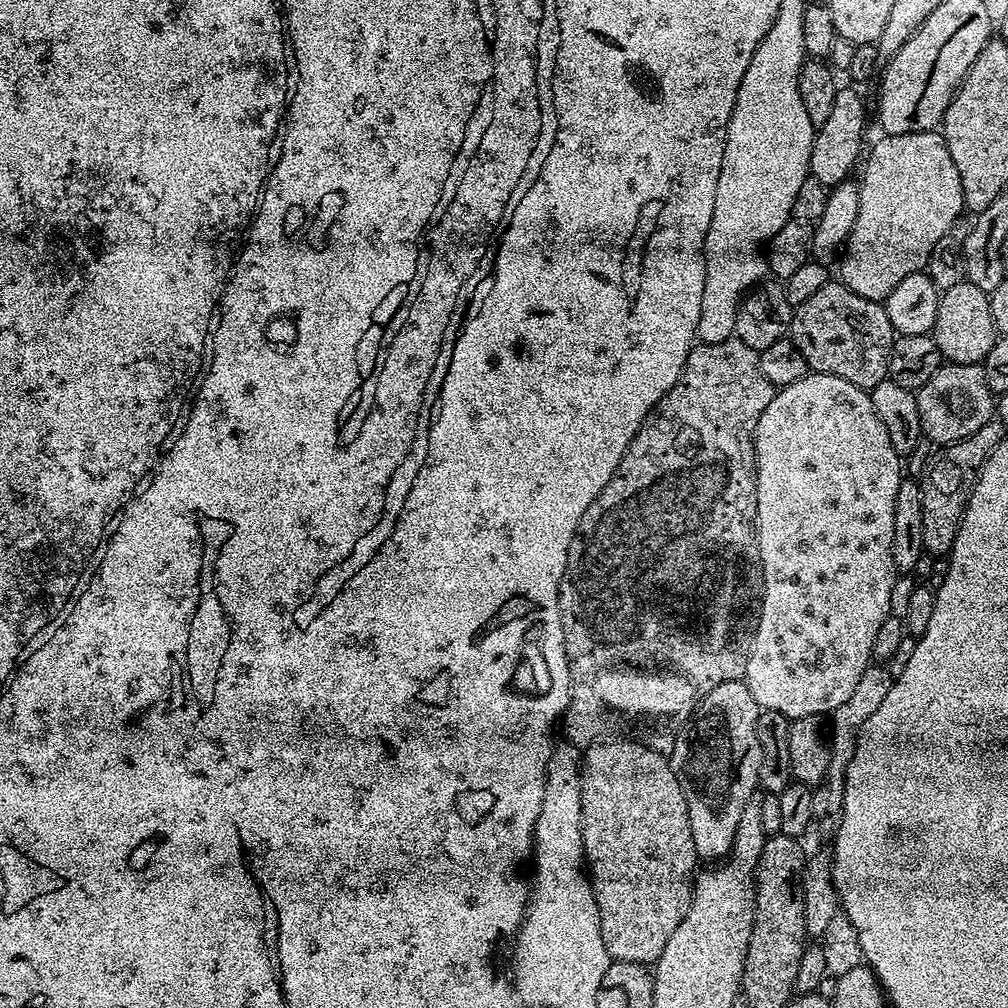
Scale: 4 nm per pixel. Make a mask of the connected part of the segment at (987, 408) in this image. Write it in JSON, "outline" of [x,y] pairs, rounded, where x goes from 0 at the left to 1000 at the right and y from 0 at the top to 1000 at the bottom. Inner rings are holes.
{"outline":[[[934,360],[927,375],[909,389],[909,398],[914,430],[929,442],[962,435],[966,427],[974,427],[986,416],[986,390],[972,361]]]}

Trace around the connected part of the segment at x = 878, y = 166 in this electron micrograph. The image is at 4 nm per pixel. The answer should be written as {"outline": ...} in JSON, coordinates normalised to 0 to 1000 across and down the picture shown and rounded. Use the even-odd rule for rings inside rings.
{"outline":[[[932,130],[904,131],[890,135],[877,133],[874,136],[866,145],[865,152],[863,147],[856,160],[857,176],[851,179],[851,216],[847,216],[847,224],[832,259],[832,277],[838,284],[847,288],[847,292],[870,300],[880,298],[895,276],[920,267],[923,252],[927,244],[931,244],[931,236],[943,228],[953,217],[952,210],[957,209],[950,165],[946,165],[946,157],[942,157],[942,149]]]}

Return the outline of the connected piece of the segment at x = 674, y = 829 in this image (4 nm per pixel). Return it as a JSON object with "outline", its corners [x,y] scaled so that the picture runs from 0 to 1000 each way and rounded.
{"outline":[[[596,733],[590,738],[582,739],[577,746],[575,775],[577,776],[579,856],[587,875],[587,886],[593,899],[597,935],[601,935],[601,942],[608,953],[629,954],[640,958],[650,957],[657,942],[661,942],[661,935],[665,935],[665,927],[669,927],[669,923],[673,923],[673,919],[677,919],[677,911],[681,911],[681,903],[685,903],[687,875],[692,861],[692,850],[685,827],[685,812],[681,804],[681,792],[677,788],[677,780],[673,780],[673,772],[669,768],[664,751],[658,750],[656,746],[645,744],[628,734]]]}

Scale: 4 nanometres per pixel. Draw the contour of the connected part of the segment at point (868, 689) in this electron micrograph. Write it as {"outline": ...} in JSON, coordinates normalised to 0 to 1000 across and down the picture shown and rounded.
{"outline":[[[864,659],[855,669],[854,676],[851,677],[850,684],[844,688],[843,692],[835,699],[828,702],[823,708],[821,714],[822,742],[824,744],[823,760],[820,762],[820,772],[817,777],[818,784],[823,786],[824,796],[816,800],[812,800],[807,806],[809,813],[821,813],[826,811],[832,811],[836,807],[838,792],[838,770],[839,764],[842,763],[843,753],[847,750],[849,743],[849,733],[852,730],[853,722],[859,712],[871,704],[872,698],[876,697],[883,687],[887,671],[881,667],[878,660]]]}

